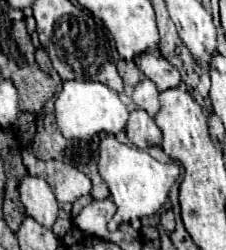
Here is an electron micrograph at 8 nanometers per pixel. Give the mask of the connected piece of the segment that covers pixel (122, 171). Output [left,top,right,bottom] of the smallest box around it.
[99,135,179,231]

